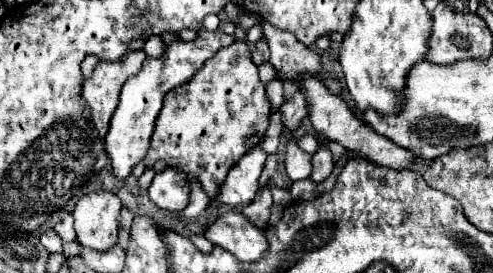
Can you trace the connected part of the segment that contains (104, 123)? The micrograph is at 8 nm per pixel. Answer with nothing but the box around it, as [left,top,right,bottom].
[81,50,147,138]

